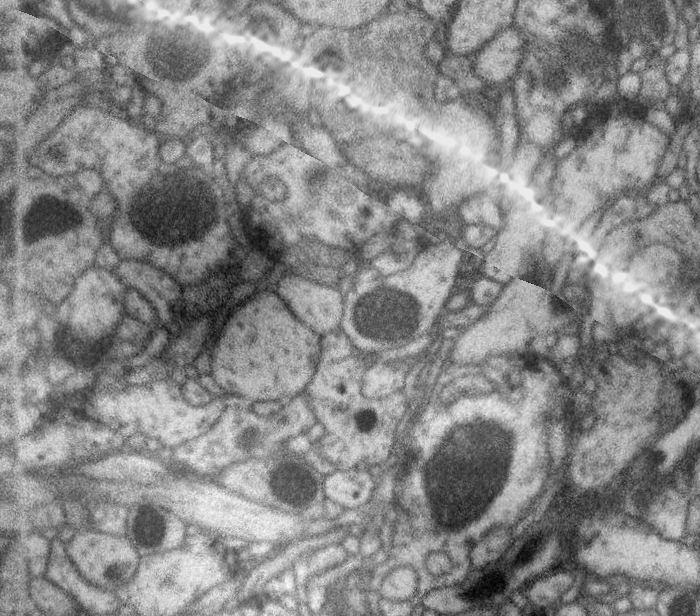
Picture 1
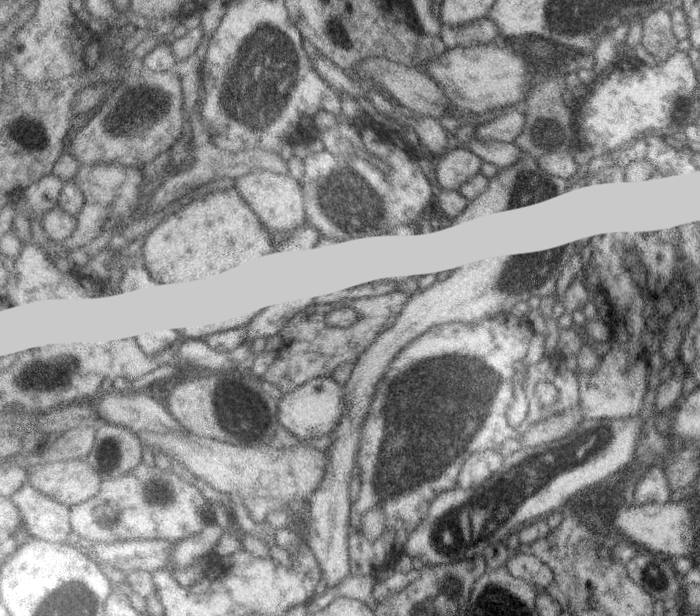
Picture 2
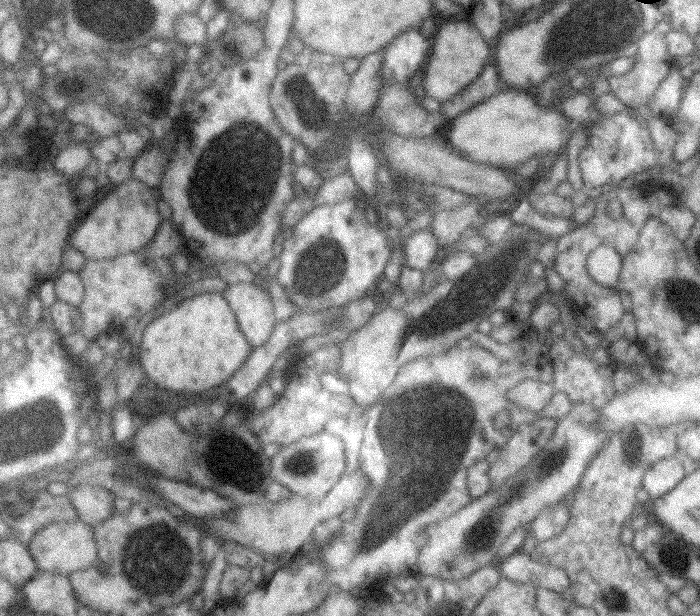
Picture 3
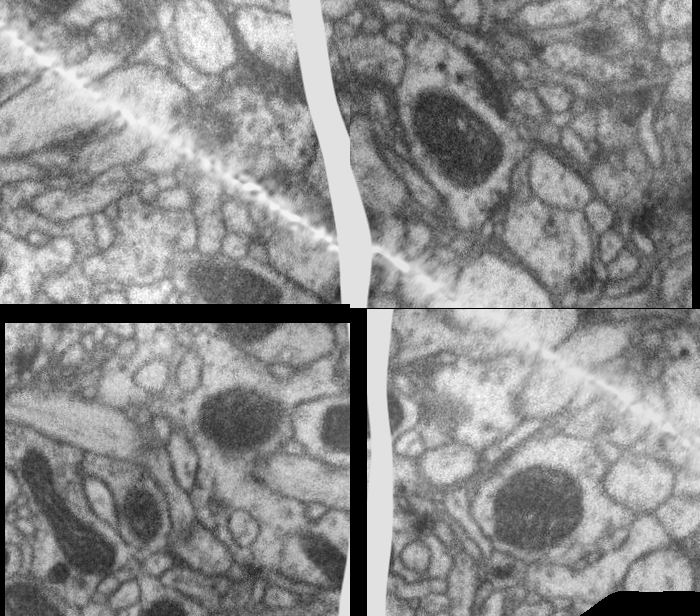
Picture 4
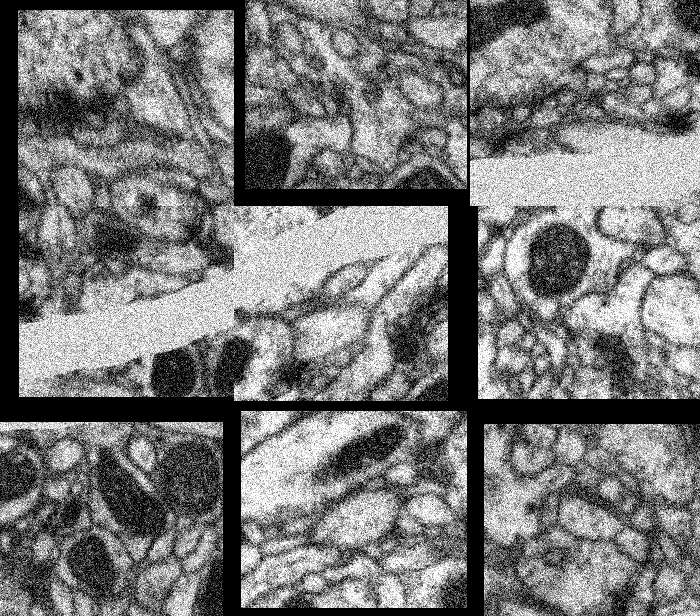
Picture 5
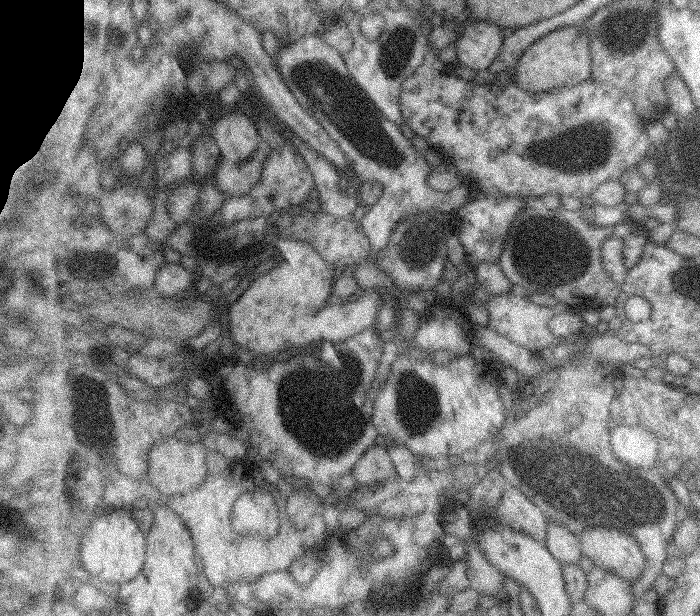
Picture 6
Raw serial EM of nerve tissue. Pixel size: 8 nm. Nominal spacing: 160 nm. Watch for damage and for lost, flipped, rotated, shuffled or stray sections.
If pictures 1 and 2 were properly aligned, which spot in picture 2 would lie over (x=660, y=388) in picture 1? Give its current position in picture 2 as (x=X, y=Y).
(x=626, y=358)

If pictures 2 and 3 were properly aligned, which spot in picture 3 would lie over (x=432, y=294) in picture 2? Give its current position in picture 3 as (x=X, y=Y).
(x=387, y=335)

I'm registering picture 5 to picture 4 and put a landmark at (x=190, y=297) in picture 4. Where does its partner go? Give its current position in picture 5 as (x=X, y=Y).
(x=41, y=239)

